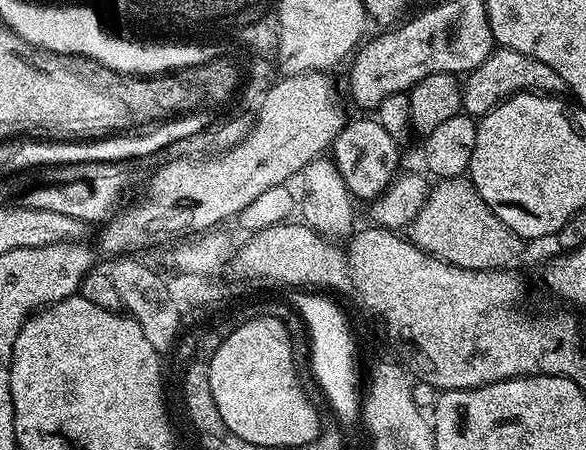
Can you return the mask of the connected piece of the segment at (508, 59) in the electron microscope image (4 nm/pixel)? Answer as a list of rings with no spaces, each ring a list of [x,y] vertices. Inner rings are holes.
[[[497,46],[493,48],[490,57],[478,69],[465,76],[461,91],[463,93],[461,103],[463,112],[478,119],[496,107],[497,103],[519,94],[521,91],[563,96],[568,91],[568,86],[566,81],[562,81],[560,74],[554,73],[554,69],[550,69],[550,65],[546,65],[542,61],[534,61],[534,57],[526,57],[526,53],[518,53],[517,50],[509,47]]]

